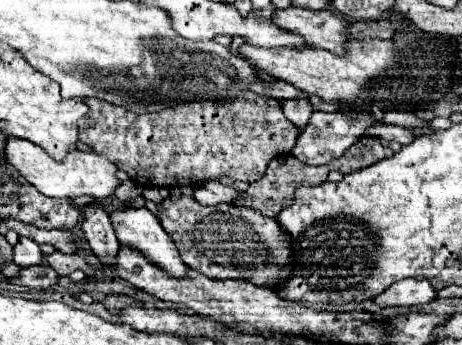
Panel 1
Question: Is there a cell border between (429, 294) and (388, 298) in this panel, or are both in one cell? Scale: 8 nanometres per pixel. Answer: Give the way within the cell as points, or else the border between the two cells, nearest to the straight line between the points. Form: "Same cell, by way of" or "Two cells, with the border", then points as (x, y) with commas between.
Same cell, by way of (408, 299)

